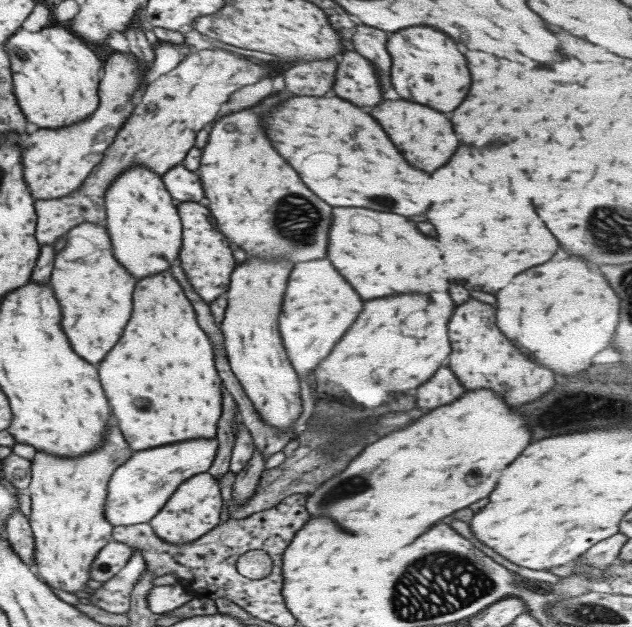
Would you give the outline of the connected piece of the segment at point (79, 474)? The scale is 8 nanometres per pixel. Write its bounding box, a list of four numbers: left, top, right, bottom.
[28,424,132,595]

